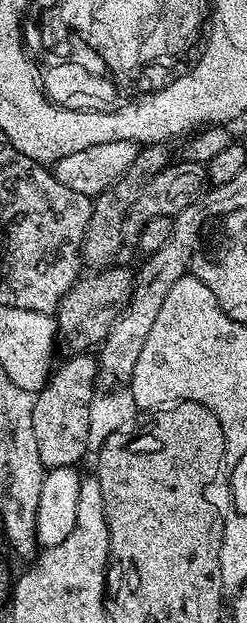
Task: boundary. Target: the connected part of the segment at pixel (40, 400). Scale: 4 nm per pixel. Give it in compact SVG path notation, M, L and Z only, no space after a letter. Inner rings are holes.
M73 354L56 365L51 375L46 380L40 392L33 397L33 409L31 410L31 426L35 426L35 442L39 446L39 458L43 466L51 468L71 468L80 465L80 460L90 451L88 435L90 433L89 407L95 395L95 387L99 384L99 360L93 354Z

